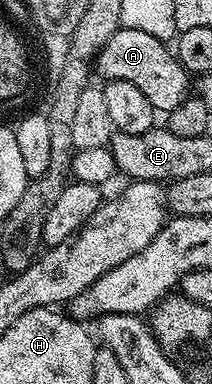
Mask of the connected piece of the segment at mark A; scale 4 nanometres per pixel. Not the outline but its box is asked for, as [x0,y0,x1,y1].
[95,27,190,115]

